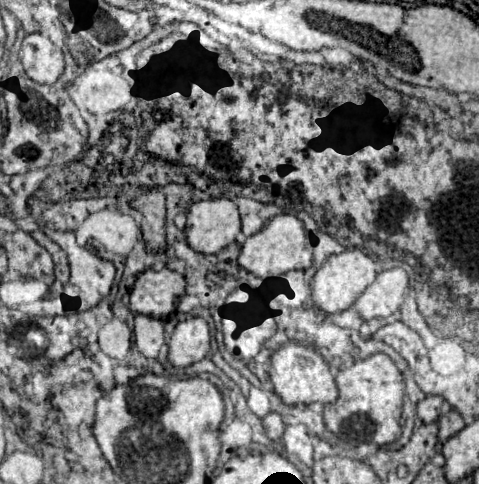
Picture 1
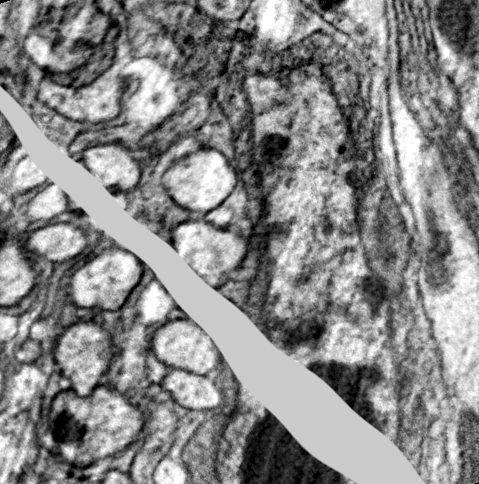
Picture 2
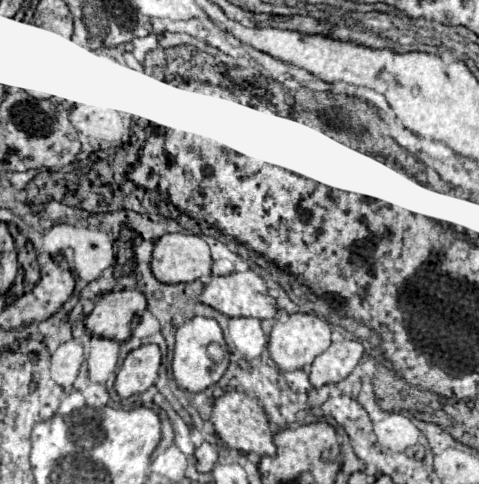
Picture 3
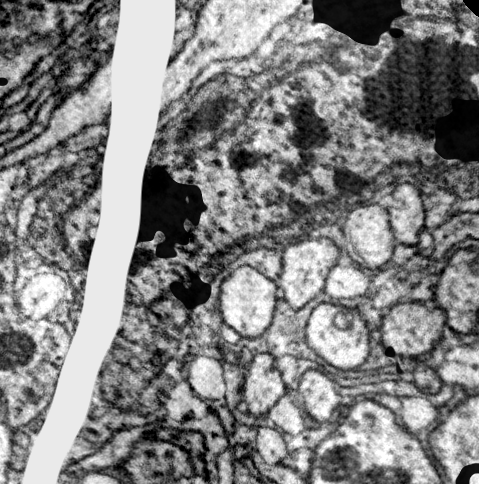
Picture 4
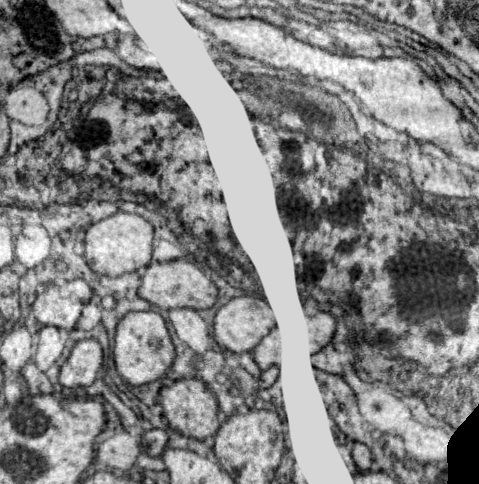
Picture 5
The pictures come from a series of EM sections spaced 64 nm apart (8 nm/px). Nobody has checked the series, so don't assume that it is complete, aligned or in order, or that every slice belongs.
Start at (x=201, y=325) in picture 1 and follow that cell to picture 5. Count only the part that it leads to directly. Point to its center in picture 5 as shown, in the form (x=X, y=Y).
(x=85, y=360)

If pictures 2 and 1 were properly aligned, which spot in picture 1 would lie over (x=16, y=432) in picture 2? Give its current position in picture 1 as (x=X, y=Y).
(x=339, y=477)

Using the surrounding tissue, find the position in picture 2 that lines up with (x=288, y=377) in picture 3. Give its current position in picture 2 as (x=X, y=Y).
(x=150, y=361)

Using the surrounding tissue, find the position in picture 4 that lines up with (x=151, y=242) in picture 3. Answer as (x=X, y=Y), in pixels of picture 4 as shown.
(x=222, y=318)

